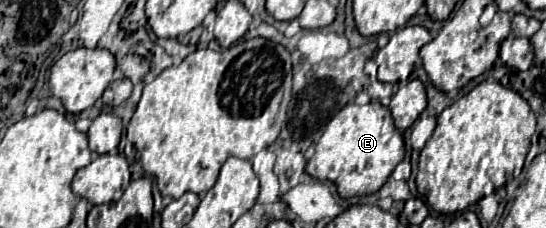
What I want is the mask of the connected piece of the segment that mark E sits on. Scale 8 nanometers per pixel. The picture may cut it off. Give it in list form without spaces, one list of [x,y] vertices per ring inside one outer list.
[[[369,102],[365,106],[347,104],[325,126],[305,172],[317,180],[331,180],[341,198],[367,196],[387,182],[395,166],[403,160],[403,154],[403,138],[397,136],[389,108],[379,102]]]

